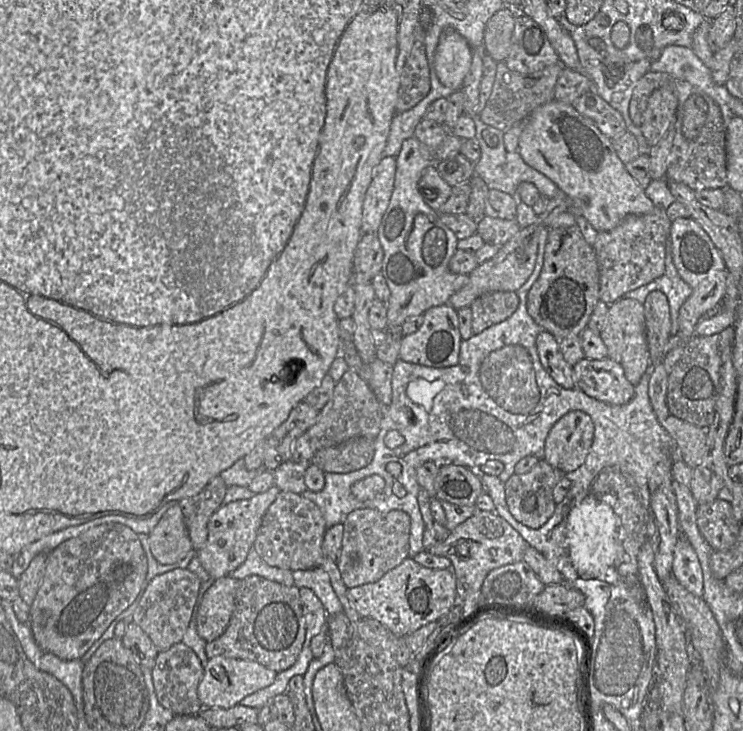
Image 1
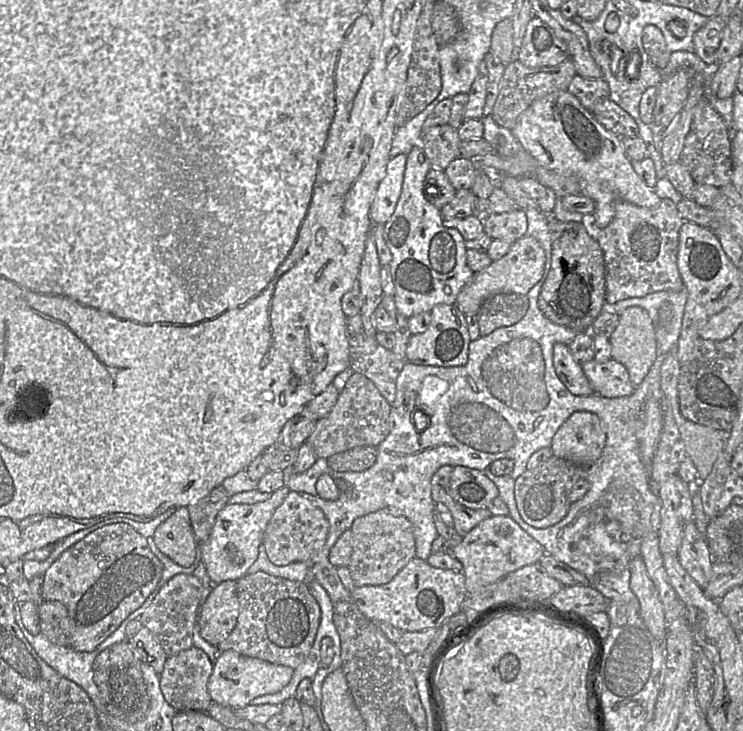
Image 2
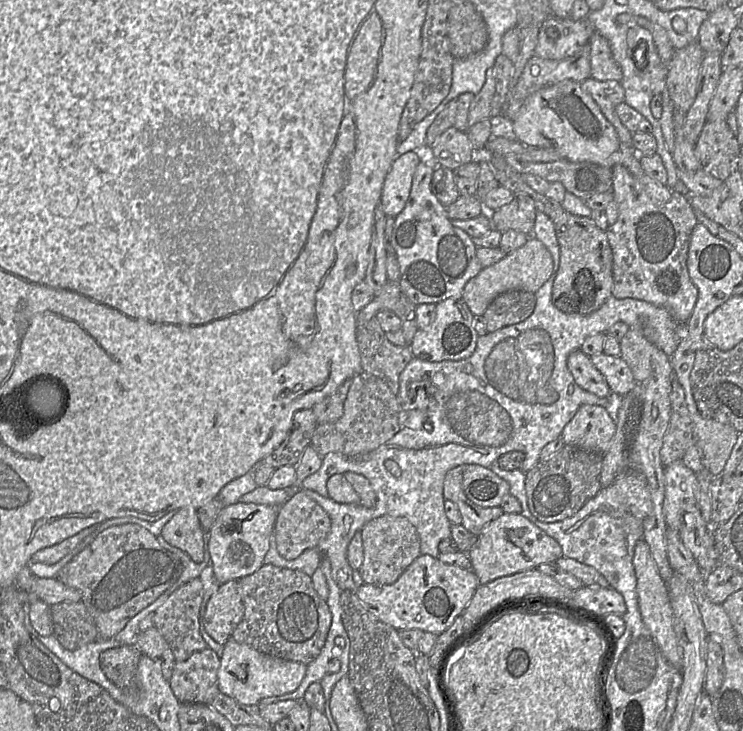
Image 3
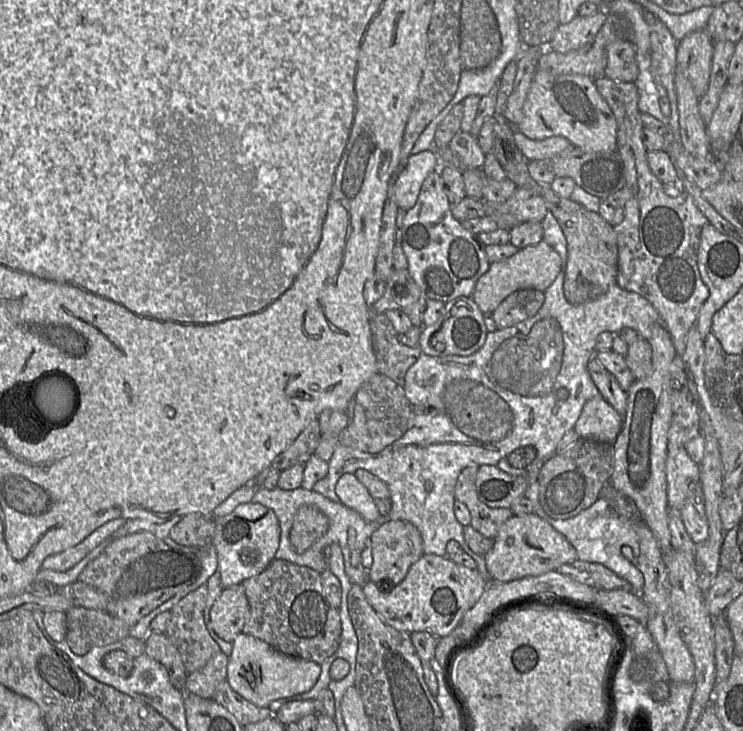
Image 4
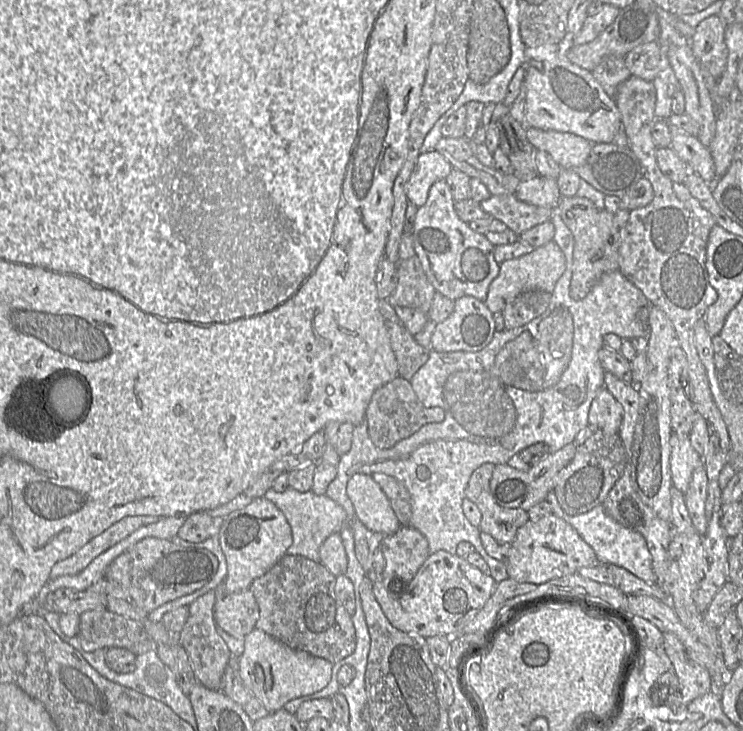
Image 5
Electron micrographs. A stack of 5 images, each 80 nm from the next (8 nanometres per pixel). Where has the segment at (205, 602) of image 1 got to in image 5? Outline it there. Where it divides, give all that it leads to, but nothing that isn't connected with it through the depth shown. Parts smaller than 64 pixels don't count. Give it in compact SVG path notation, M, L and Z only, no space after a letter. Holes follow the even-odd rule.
M249 590L224 594L214 607L217 627L236 638L244 638L255 629L259 607Z

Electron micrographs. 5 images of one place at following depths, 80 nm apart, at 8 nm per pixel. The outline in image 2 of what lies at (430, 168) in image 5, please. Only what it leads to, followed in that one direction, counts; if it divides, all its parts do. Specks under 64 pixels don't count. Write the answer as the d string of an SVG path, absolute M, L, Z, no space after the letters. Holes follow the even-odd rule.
M406 154L391 157L386 175L379 183L370 207L370 220L373 225L384 225L392 216L402 191Z

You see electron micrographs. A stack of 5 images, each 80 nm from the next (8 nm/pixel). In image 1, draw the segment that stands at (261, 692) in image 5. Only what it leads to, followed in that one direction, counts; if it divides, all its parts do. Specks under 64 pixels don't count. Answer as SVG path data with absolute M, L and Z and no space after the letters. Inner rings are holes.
M216 656L204 665L204 675L198 686L198 698L204 708L231 708L248 695L273 684L277 672L254 661Z

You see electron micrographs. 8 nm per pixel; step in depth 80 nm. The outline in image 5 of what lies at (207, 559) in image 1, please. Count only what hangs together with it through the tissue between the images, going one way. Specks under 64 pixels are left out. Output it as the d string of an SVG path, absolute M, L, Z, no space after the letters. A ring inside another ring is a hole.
M262 496L224 517L219 531L219 541L227 563L223 593L231 594L249 589L256 578L264 575L284 557L292 545L293 536L283 512Z

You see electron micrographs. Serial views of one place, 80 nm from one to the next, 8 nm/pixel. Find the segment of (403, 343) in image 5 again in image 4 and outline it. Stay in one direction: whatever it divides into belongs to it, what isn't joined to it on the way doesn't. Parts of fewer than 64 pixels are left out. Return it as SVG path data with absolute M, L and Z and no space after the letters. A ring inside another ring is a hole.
M372 313L369 322L378 373L403 385L407 370L423 354L421 349L400 343L385 313Z

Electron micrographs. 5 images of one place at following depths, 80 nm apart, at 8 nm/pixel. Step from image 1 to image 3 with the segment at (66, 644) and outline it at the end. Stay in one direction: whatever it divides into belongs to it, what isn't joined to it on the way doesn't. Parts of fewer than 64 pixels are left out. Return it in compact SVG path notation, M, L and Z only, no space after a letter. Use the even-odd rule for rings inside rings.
M136 524L108 527L77 553L58 573L57 579L82 594L81 602L92 617L99 640L113 638L140 611L166 591L174 591L199 578L209 564L196 563L185 552L167 544Z

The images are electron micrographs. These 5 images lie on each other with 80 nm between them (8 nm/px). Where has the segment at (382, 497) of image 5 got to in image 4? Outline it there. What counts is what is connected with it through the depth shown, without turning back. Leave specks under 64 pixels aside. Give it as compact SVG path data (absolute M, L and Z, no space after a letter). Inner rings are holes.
M353 473L343 474L336 483L335 492L339 497L341 503L357 513L359 513L366 521L383 523L388 520L383 518L377 508L374 499L369 494L367 488L355 477Z

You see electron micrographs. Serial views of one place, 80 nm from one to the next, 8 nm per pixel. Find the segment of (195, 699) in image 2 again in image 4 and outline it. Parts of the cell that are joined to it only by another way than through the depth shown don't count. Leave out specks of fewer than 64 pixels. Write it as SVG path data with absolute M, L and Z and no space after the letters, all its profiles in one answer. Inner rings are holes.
M219 652L204 667L189 673L184 693L195 694L206 699L214 699L215 691L226 680L229 656Z

